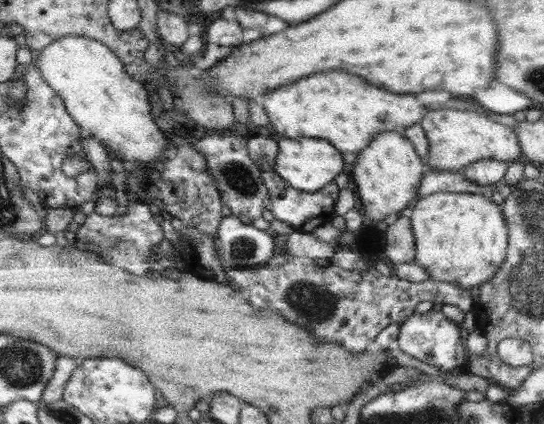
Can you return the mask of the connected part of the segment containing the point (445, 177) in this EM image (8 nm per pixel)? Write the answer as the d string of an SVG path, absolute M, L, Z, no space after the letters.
M430 170L424 174L422 186L419 189L417 199L414 200L411 207L415 206L419 199L423 199L425 196L430 196L431 194L436 194L435 192L465 192L489 195L494 191L498 191L503 193L503 195L506 195L506 191L504 190L505 186L507 187L504 180L501 180L495 186L477 186L471 182L465 181L465 178L462 178L461 172Z

